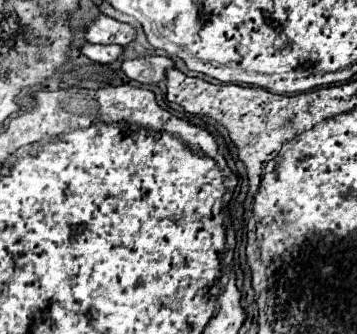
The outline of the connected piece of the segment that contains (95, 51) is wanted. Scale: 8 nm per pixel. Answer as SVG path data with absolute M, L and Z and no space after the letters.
M82 43L78 49L80 49L82 55L86 55L94 63L112 63L122 55L120 45L90 45L90 43Z

